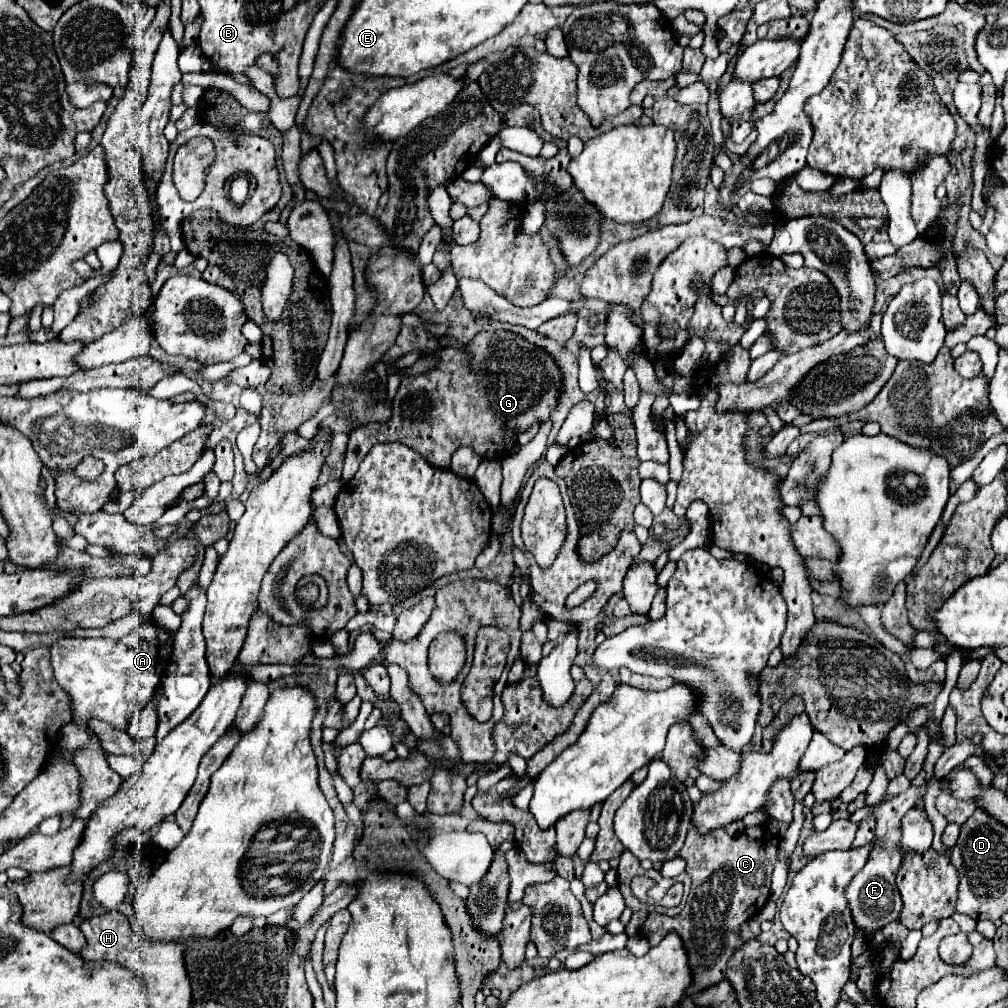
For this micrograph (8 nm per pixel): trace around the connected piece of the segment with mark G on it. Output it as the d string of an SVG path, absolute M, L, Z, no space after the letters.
M482 331L478 333L466 349L440 347L432 351L440 357L440 365L424 375L406 377L392 403L392 417L388 423L368 423L350 433L348 449L342 467L342 479L348 481L358 471L364 455L376 443L404 443L420 453L430 465L440 469L450 469L450 457L462 445L474 447L482 461L502 461L504 459L504 431L512 431L516 437L532 427L532 423L542 423L556 409L562 395L562 373L556 359L542 347L532 345L522 335L512 331Z

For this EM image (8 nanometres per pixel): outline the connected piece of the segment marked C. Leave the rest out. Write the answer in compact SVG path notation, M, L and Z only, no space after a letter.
M764 825L746 827L738 837L730 837L724 827L712 831L712 835L700 835L696 827L688 829L686 843L680 857L686 859L686 871L692 877L692 891L684 911L676 917L650 913L642 935L650 945L658 945L668 931L678 931L684 939L690 967L694 975L694 985L686 995L712 987L726 977L726 963L736 947L742 945L738 935L740 925L752 915L758 915L768 901L772 869L778 861L780 839L774 837Z

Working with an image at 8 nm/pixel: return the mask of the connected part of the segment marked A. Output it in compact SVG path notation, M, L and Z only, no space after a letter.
M152 619L140 623L132 633L120 639L108 637L64 637L56 641L52 651L54 679L68 691L72 701L72 723L88 729L94 737L96 731L90 727L92 719L108 723L112 729L124 731L134 711L140 711L148 703L154 691L160 687L164 667L174 647L174 631L154 623Z

